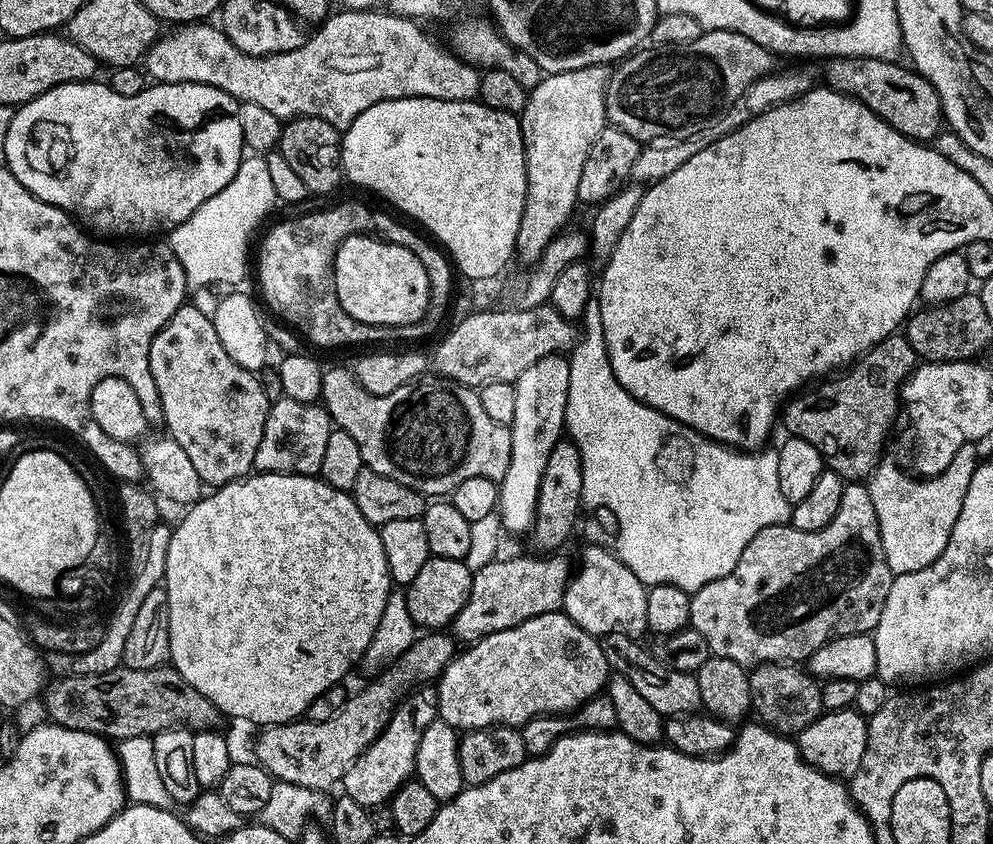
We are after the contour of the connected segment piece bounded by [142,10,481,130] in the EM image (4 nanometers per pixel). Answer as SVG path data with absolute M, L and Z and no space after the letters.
M336 10L331 13L319 25L320 28L316 33L309 35L304 41L304 45L295 48L289 52L282 54L274 54L273 56L251 56L242 50L238 50L238 46L234 46L234 42L230 42L230 38L226 38L226 34L215 23L212 22L193 22L190 24L182 24L173 27L172 33L161 35L159 40L152 43L148 50L148 55L144 57L142 64L146 69L147 75L158 84L205 84L206 86L214 86L218 90L222 90L226 94L233 96L236 101L245 104L253 104L254 106L263 106L266 110L270 110L270 114L281 118L295 118L297 116L313 116L314 118L322 118L326 122L330 122L335 128L341 130L348 127L354 122L354 118L358 118L358 114L362 114L362 110L370 110L370 106L374 106L383 100L401 100L407 96L421 96L422 98L438 98L439 100L475 100L480 94L480 77L481 73L477 71L473 65L465 64L459 56L453 54L447 47L443 48L440 44L435 44L422 29L421 25L415 19L407 16L393 16L387 10L365 10L362 12L350 12L347 10Z

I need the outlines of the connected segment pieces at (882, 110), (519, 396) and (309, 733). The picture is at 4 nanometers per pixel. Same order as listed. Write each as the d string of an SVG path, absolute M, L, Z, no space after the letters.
M839 54L824 68L822 80L827 87L843 96L853 96L862 102L874 114L881 116L894 130L917 142L932 142L940 132L940 124L945 123L942 102L938 98L938 90L930 86L930 82L911 67L903 68L892 60L880 60L879 55Z
M563 355L547 356L530 370L522 370L522 374L514 382L516 389L516 401L514 402L514 418L511 422L512 429L512 457L510 458L510 470L505 474L503 480L499 481L500 498L498 511L503 524L503 531L531 533L533 524L536 523L536 503L542 486L542 474L546 470L546 462L554 450L554 446L561 443L565 435L564 415L566 414L566 402L570 390L570 366Z
M436 630L413 640L411 646L394 663L373 679L376 680L373 684L366 685L357 696L356 693L349 695L334 718L326 722L301 718L290 724L265 727L261 731L264 733L256 740L255 763L282 783L319 790L328 790L331 784L339 785L356 759L383 734L401 701L415 693L419 684L439 681L448 663L458 652L457 641L451 635L444 634Z

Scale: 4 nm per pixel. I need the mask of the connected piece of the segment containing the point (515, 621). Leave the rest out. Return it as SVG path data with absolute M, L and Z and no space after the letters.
M548 554L544 560L535 560L532 556L512 556L509 560L497 558L481 569L474 572L472 577L472 589L466 606L452 620L450 632L457 641L475 642L481 636L489 636L498 630L510 630L538 614L555 612L564 603L564 592L568 588L570 571L568 564L560 557L560 554Z

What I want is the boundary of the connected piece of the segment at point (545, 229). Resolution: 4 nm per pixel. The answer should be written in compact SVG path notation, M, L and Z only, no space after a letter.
M605 65L586 66L582 70L566 70L545 75L528 92L525 108L519 112L520 133L524 139L524 157L526 158L526 174L528 189L526 202L522 210L522 222L518 226L515 255L531 266L536 259L550 246L550 242L561 234L564 223L578 208L578 178L582 178L582 166L586 166L586 154L590 154L590 146L594 138L606 127L604 114L604 95L608 85L609 69Z

